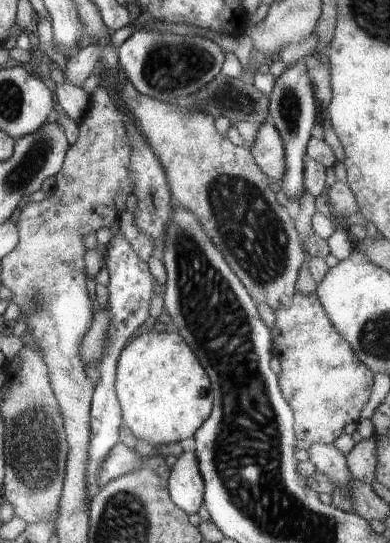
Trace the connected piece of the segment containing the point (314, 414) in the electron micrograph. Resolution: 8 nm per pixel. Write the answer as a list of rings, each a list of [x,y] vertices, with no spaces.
[[[294,293],[290,303],[274,311],[275,321],[269,329],[272,355],[279,359],[281,371],[277,382],[284,401],[293,411],[293,430],[296,439],[308,444],[332,444],[343,433],[346,423],[357,422],[360,410],[367,402],[372,387],[373,371],[370,371],[352,351],[351,345],[334,329],[317,295]]]

